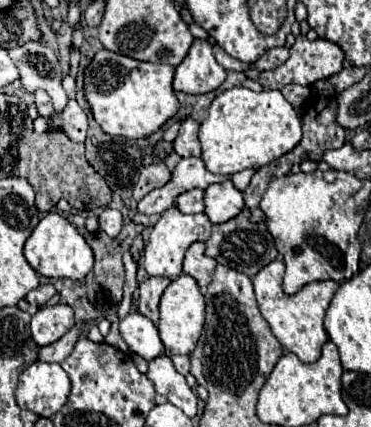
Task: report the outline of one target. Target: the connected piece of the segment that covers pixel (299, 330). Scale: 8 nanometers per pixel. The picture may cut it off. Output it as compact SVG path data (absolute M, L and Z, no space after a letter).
M275 259L253 277L255 297L259 303L261 315L271 325L271 331L277 337L277 341L283 345L283 349L295 353L303 363L315 363L321 355L323 343L329 339L327 331L323 329L323 317L339 283L331 279L313 281L313 283L307 283L303 289L299 289L295 295L285 295L281 289L283 273L285 273L285 263L281 259Z

